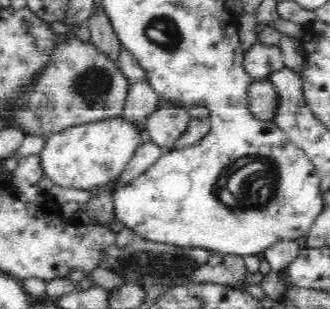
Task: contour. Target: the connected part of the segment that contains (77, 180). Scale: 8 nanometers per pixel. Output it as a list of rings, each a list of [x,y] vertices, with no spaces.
[[[117,117],[93,125],[79,125],[46,138],[39,160],[44,176],[51,184],[87,190],[91,186],[100,187],[119,179],[137,146],[146,139],[146,134],[140,133],[134,123]]]

